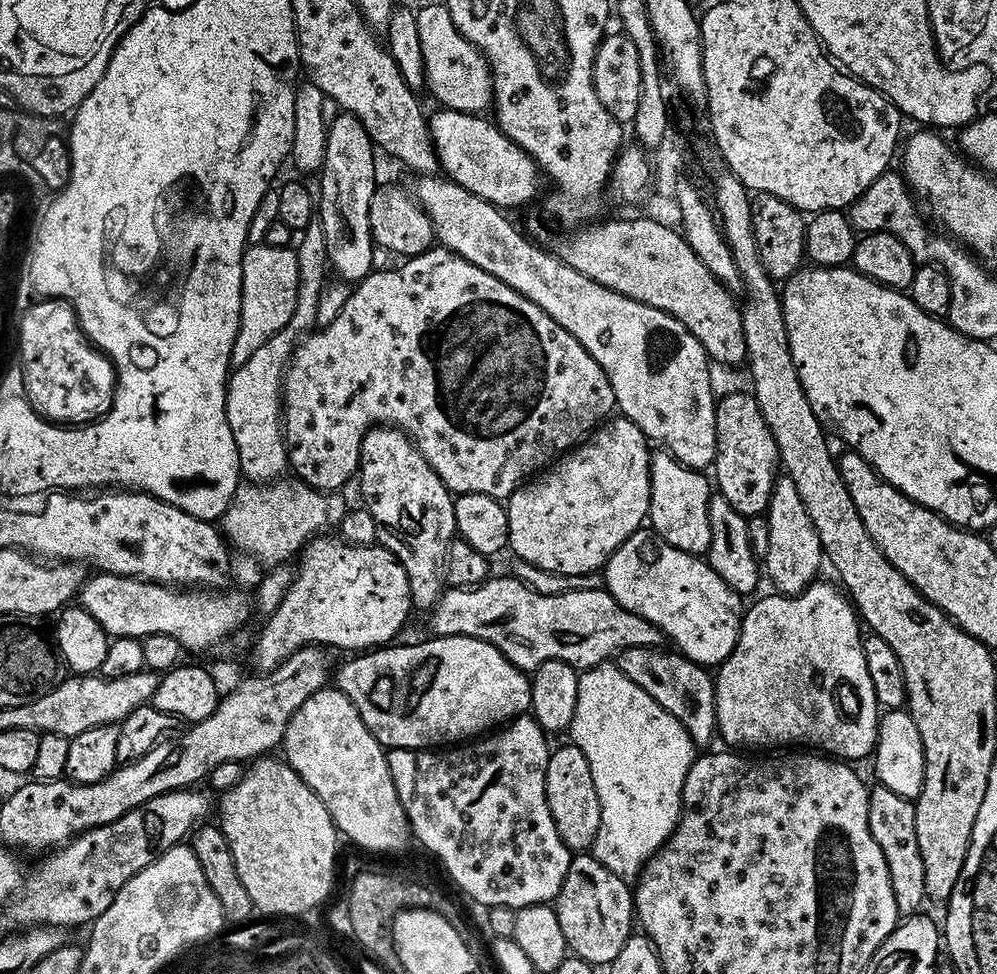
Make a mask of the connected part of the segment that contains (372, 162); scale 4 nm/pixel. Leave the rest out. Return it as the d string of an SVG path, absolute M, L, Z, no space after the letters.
M340 114L327 129L328 147L325 150L324 167L324 202L323 209L329 212L324 226L327 247L331 259L340 267L340 272L348 280L361 282L369 279L372 272L372 252L374 241L371 231L366 230L370 222L370 202L378 187L376 181L377 149L368 129L356 116Z

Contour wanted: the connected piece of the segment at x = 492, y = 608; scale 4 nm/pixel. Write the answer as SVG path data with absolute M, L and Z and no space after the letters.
M509 576L509 578L495 578L491 577L487 582L483 582L471 588L452 588L449 589L448 597L441 599L438 606L444 610L444 616L436 612L436 615L440 617L440 628L448 628L448 636L456 636L456 628L463 628L461 636L474 636L478 640L487 640L489 644L494 645L495 648L499 648L500 652L506 657L506 659L513 664L516 668L522 672L534 674L540 669L541 664L545 664L548 660L562 660L565 664L572 665L573 668L580 670L591 670L604 660L607 656L615 657L617 654L623 652L627 648L655 648L659 649L665 643L666 638L661 632L652 624L646 622L641 616L634 615L632 612L625 610L623 606L616 603L616 599L613 598L607 590L600 590L600 592L574 592L575 590L567 590L559 595L541 595L540 592L533 590L527 586L523 581L515 576Z

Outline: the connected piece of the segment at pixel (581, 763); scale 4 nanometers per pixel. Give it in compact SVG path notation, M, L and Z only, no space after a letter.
M556 750L551 753L545 778L545 794L561 841L572 850L588 850L593 847L596 837L600 834L602 806L584 753L579 750L571 751Z

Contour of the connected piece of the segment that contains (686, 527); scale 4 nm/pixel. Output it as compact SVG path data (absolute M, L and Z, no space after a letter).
M653 455L650 460L650 483L652 498L648 505L651 531L671 548L691 552L703 557L714 539L714 527L709 512L714 497L714 488L703 471L687 468L671 455Z

